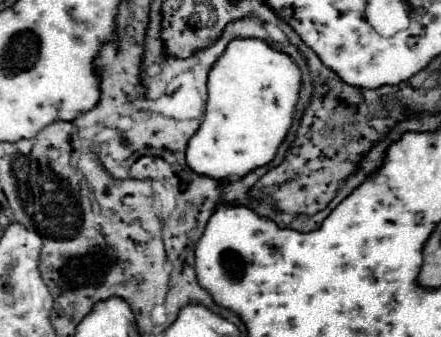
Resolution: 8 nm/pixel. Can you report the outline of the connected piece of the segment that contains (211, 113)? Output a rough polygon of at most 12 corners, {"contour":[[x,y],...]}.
{"contour":[[256,38],[208,74],[188,166],[228,180],[268,164],[300,70]]}

